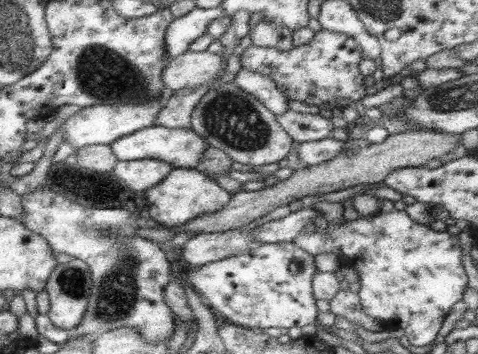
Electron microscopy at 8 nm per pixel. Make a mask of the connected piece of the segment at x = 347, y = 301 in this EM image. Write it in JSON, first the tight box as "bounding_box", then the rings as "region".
{"bounding_box":[328,289,384,331],"region":[[[338,289],[338,292],[328,301],[330,311],[336,316],[343,316],[348,322],[365,331],[382,331],[384,326],[382,321],[369,317],[359,303],[358,295],[347,289]]]}

